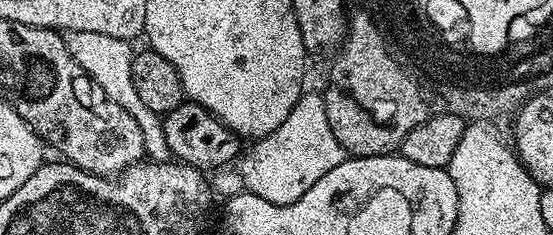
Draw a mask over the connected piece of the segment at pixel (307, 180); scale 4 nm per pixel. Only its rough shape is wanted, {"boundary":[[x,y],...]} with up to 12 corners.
{"boundary":[[323,94],[238,158],[246,192],[297,203],[345,159]]}

